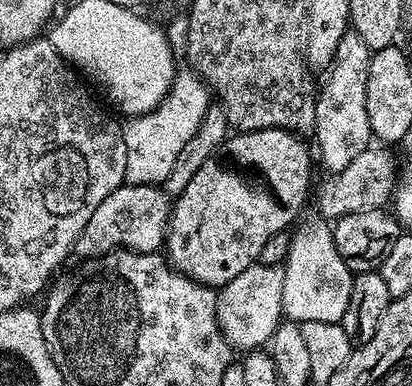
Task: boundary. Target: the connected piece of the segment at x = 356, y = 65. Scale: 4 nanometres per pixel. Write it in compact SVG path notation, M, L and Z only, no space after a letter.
M348 33L341 37L337 45L337 53L332 61L315 101L315 129L313 138L319 142L317 155L323 158L328 172L334 173L345 169L365 149L372 146L373 136L369 121L369 105L367 90L369 89L369 69L371 68L371 51L369 45L356 33Z

